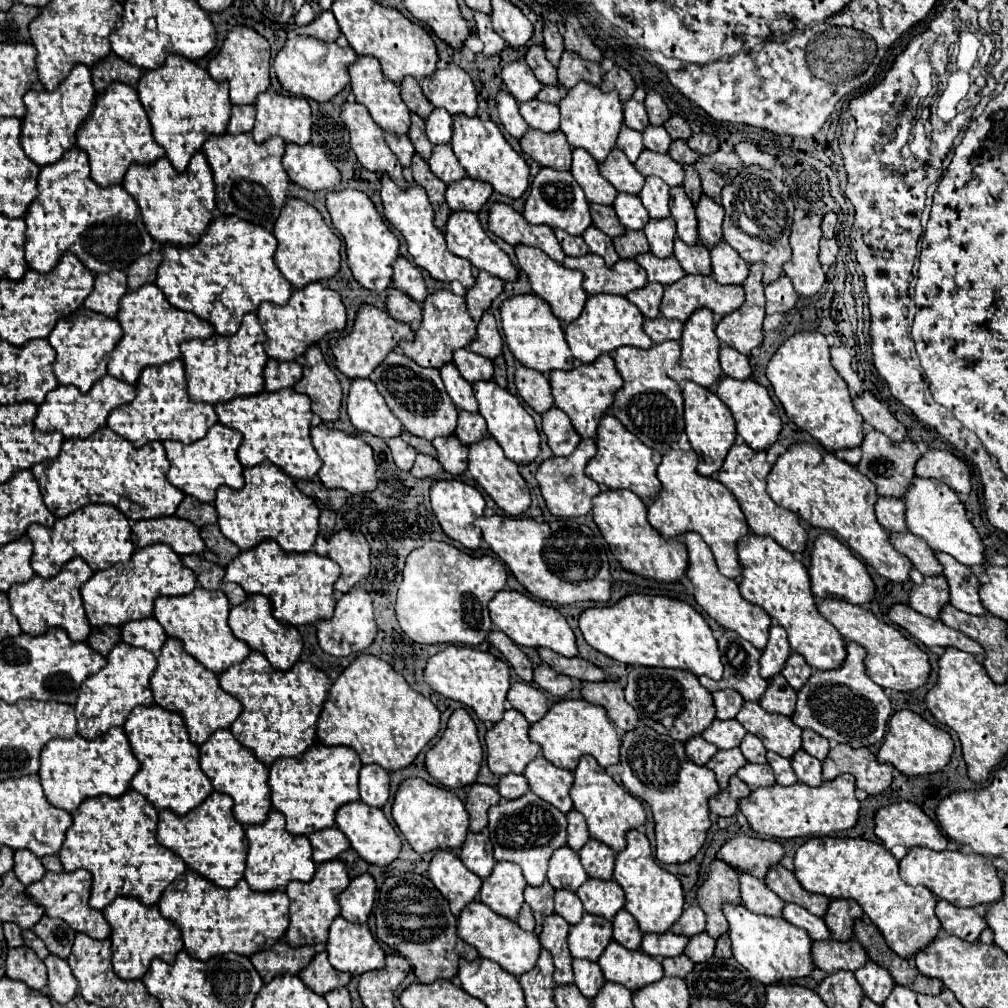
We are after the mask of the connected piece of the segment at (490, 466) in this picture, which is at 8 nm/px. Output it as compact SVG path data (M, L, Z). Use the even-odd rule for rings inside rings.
M486 436L484 440L478 440L476 444L470 444L470 458L468 458L468 472L472 478L494 498L494 502L510 516L520 516L530 506L530 492L526 488L524 478L518 472L518 464L512 464L502 448L496 444L492 436Z

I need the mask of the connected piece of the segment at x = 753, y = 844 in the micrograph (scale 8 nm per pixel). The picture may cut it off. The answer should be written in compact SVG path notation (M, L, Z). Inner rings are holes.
M740 834L726 840L716 856L730 864L734 870L750 872L758 878L764 878L768 868L780 862L780 858L784 856L784 848L774 840Z

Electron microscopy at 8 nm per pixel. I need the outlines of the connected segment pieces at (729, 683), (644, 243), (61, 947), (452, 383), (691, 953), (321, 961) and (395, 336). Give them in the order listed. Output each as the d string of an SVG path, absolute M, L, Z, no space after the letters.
M722 630L718 638L718 648L722 654L724 676L714 682L708 676L700 676L700 684L710 692L722 688L734 688L742 694L744 700L758 700L766 690L766 680L760 676L760 650L756 650L748 640L742 640L732 630Z
M626 230L622 236L616 236L614 238L614 246L616 246L616 252L620 258L634 258L638 254L644 254L648 252L648 240L644 236L644 232L632 232L632 230Z
M42 916L40 922L34 926L34 932L46 944L50 954L56 954L60 958L66 958L70 954L76 932L64 920Z
M446 364L444 368L440 368L440 376L442 376L446 392L452 398L452 402L456 404L456 408L468 410L468 412L478 410L478 404L476 404L476 398L472 392L472 384L460 376L460 372L454 364Z
M702 932L688 940L688 948L684 950L684 954L688 954L688 958L694 962L704 962L712 956L714 944L716 944L714 938L710 938L706 932Z
M322 950L318 952L306 968L300 970L298 974L302 978L302 982L312 988L316 994L326 994L334 988L346 986L350 980L350 974L346 972L336 972L336 968L332 968L332 964L328 962L328 952Z
M362 304L356 312L352 330L332 346L334 366L348 378L368 378L372 370L386 358L386 354L398 346L398 340L412 340L412 336L414 334L408 324L392 320L392 316L388 316L386 310L380 310L372 304Z

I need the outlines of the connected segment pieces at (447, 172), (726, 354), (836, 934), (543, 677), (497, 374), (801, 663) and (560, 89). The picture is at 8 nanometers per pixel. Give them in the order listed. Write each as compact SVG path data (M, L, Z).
M448 144L434 146L428 164L430 164L430 170L432 170L444 184L456 182L456 180L460 180L460 178L466 176L464 168L460 168L460 162L456 160L456 156L454 156L454 152L452 152L452 148L450 148Z
M722 346L720 348L720 364L726 376L738 378L738 380L746 380L750 378L750 364L748 364L748 356L736 352L734 348Z
M830 900L824 914L824 922L828 924L828 930L832 932L832 938L850 940L854 920L862 916L864 912L860 904L856 904L856 900Z
M540 664L534 668L534 682L542 690L546 690L558 698L564 698L572 690L572 680L564 674L558 674L548 664Z
M498 356L496 360L492 360L492 364L494 364L494 380L496 380L502 388L506 388L506 362L504 362L504 358Z
M790 654L788 664L784 664L784 670L780 674L788 680L788 684L794 690L800 690L806 684L808 676L812 674L812 668L808 668L806 660L800 654Z
M554 84L554 86L542 86L542 90L538 92L538 100L542 100L542 102L554 102L554 104L558 104L564 96L566 96L566 88L564 86L560 86L560 84Z

